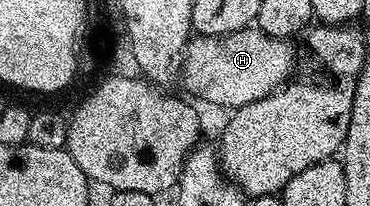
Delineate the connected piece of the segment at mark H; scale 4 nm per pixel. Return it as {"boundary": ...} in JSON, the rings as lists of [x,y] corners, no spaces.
{"boundary":[[[257,27],[219,37],[191,36],[182,53],[180,85],[182,81],[191,98],[199,97],[210,105],[223,105],[226,111],[256,103],[291,80],[294,44],[293,40],[273,37]]]}

